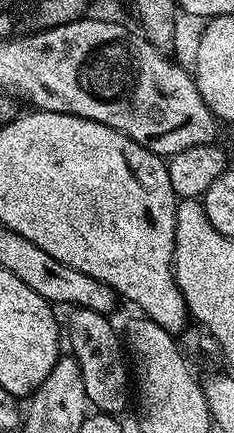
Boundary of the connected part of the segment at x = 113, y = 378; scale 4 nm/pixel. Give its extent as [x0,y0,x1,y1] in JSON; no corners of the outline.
[66,308,130,415]

